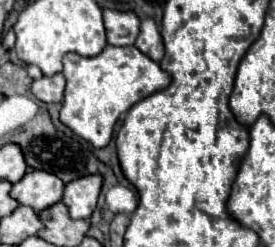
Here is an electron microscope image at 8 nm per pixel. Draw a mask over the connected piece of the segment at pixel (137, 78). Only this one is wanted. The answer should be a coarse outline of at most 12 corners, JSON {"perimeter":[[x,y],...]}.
{"perimeter":[[136,47],[68,53],[60,121],[94,149],[170,85]]}

